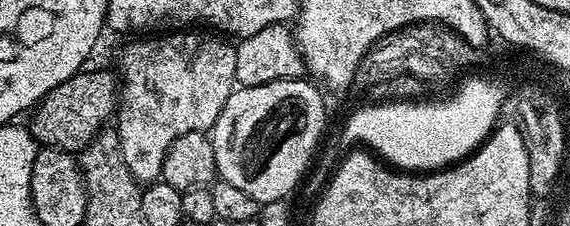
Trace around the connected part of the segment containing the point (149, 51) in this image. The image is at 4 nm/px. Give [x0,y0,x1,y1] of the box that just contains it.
[115,30,236,182]

